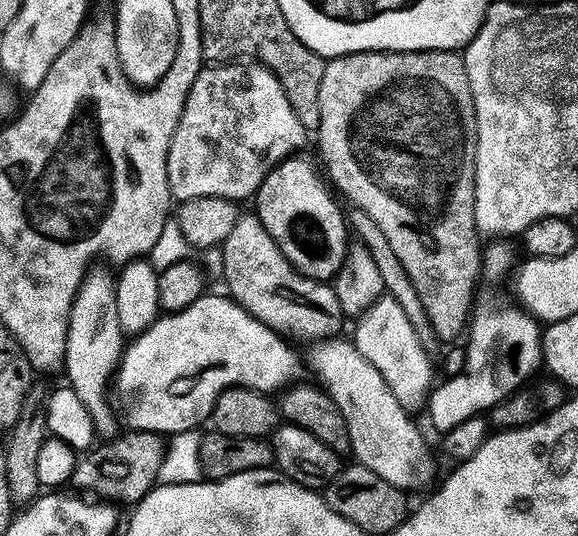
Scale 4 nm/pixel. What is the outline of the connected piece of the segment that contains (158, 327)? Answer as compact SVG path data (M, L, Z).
M205 293L195 299L185 311L173 311L159 316L155 323L135 336L125 346L114 376L114 387L120 390L124 406L122 419L133 431L159 431L171 437L176 432L195 431L199 423L209 422L218 397L231 387L249 387L265 393L283 392L301 378L302 359L288 348L289 340L238 306L227 294Z

